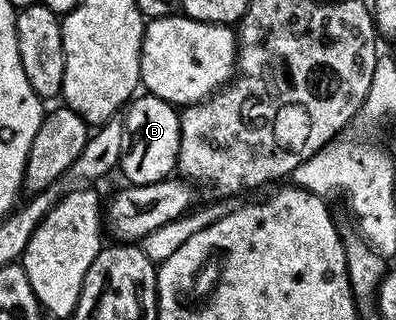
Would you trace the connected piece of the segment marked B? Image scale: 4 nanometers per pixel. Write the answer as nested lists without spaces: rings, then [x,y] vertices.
[[[143,92],[126,107],[126,114],[125,149],[121,159],[121,171],[128,178],[126,181],[132,186],[144,186],[172,177],[179,164],[181,148],[180,111],[171,103]]]

